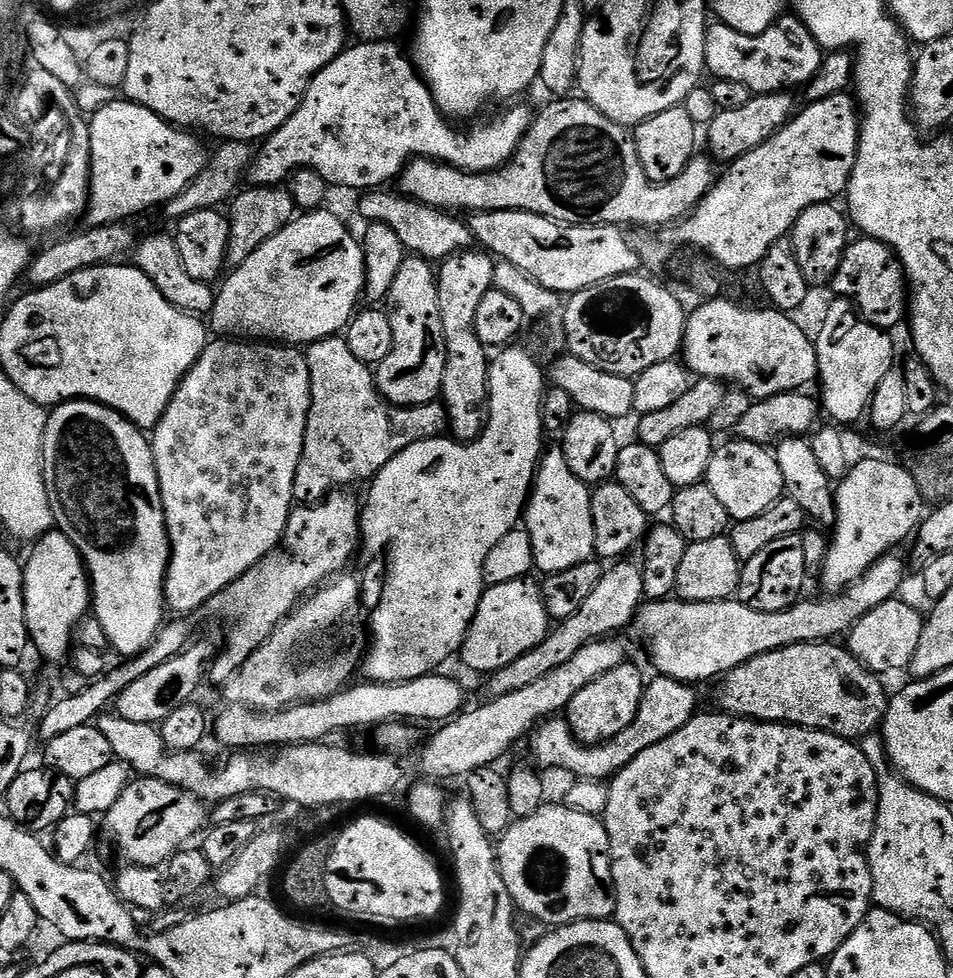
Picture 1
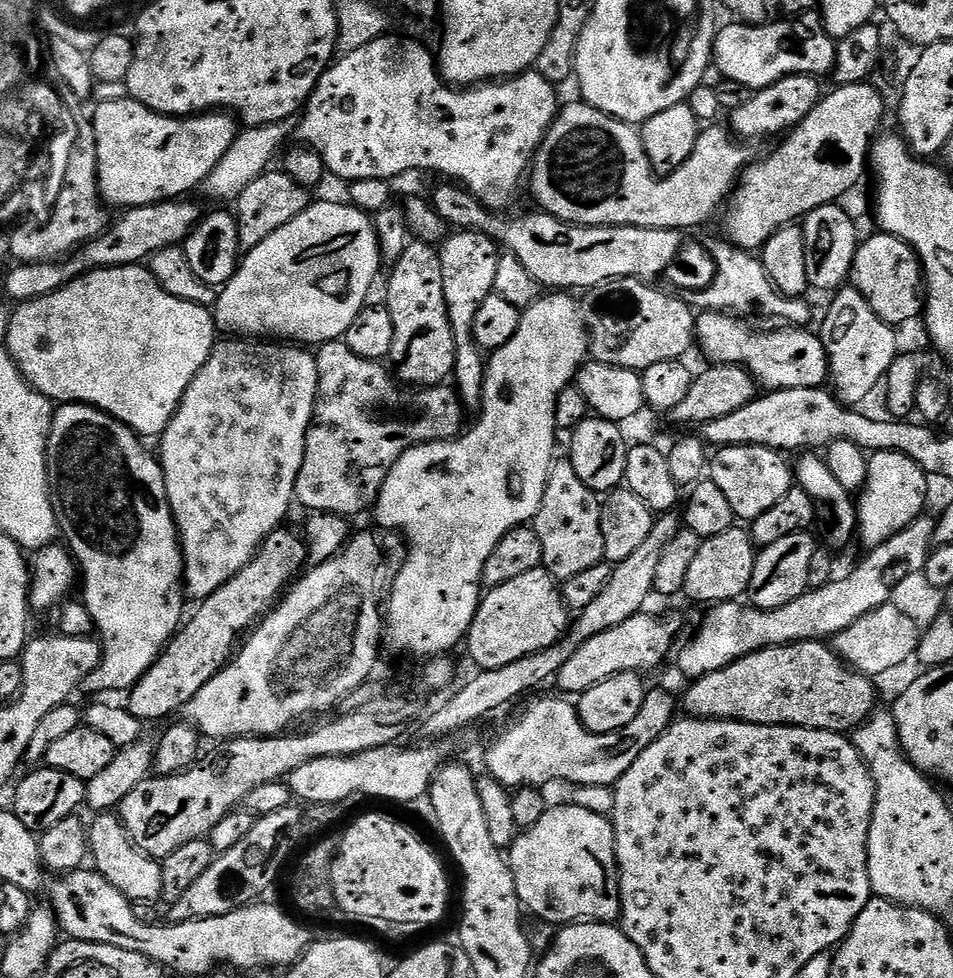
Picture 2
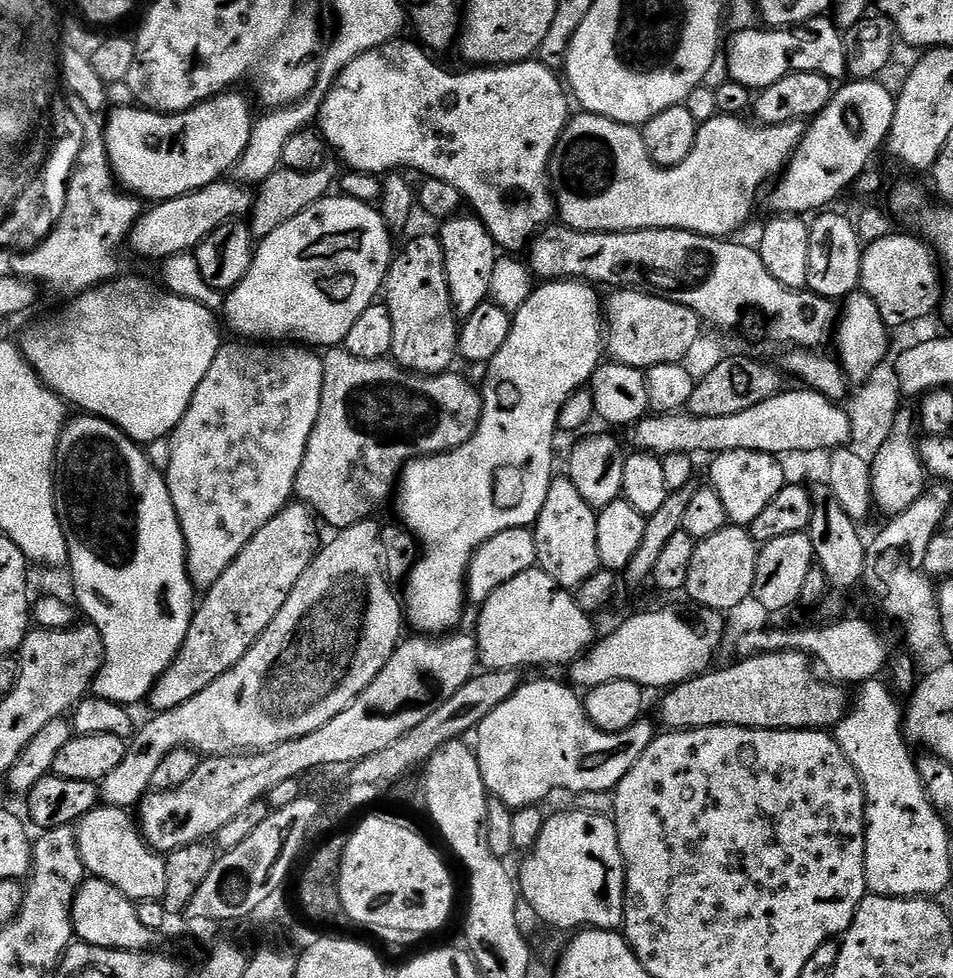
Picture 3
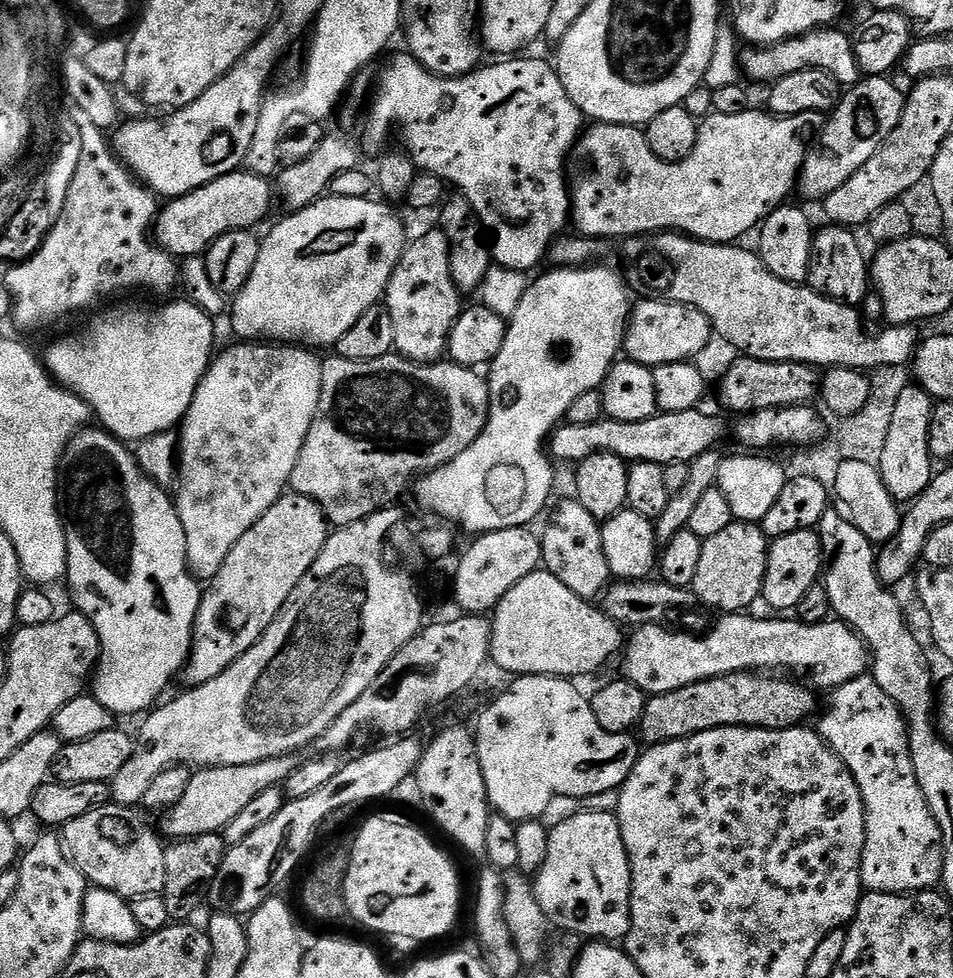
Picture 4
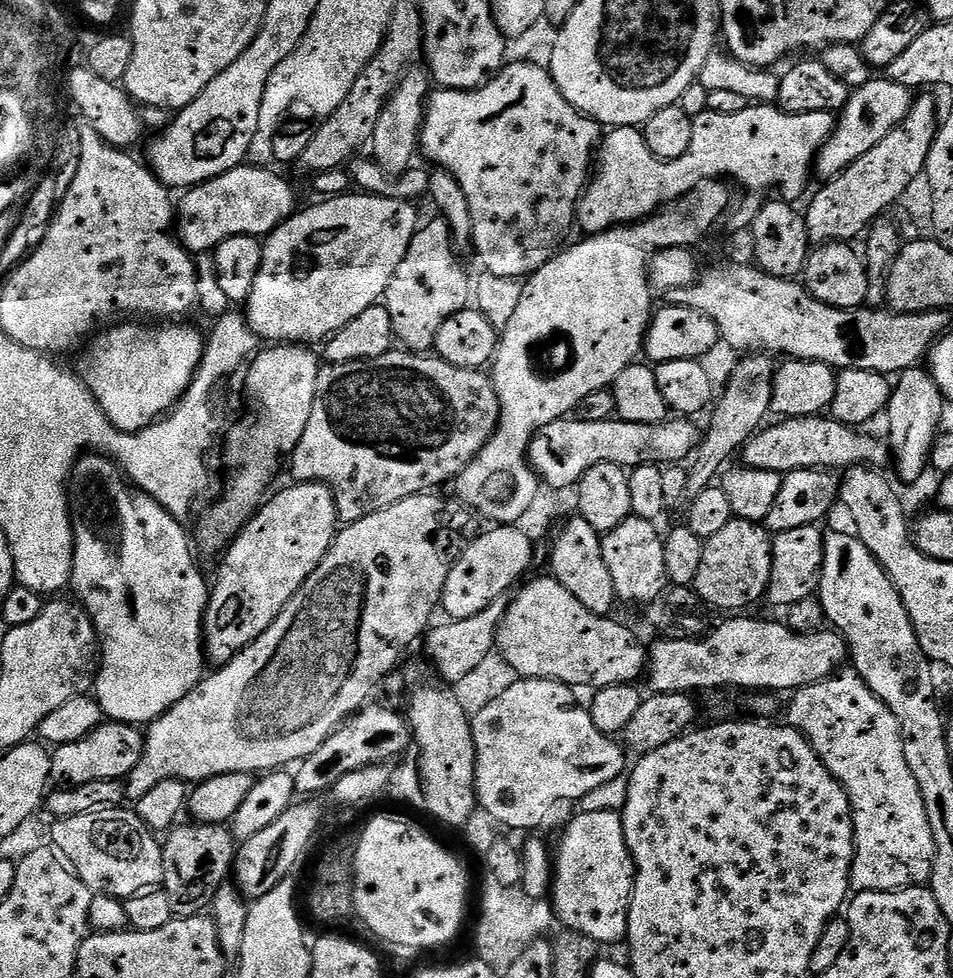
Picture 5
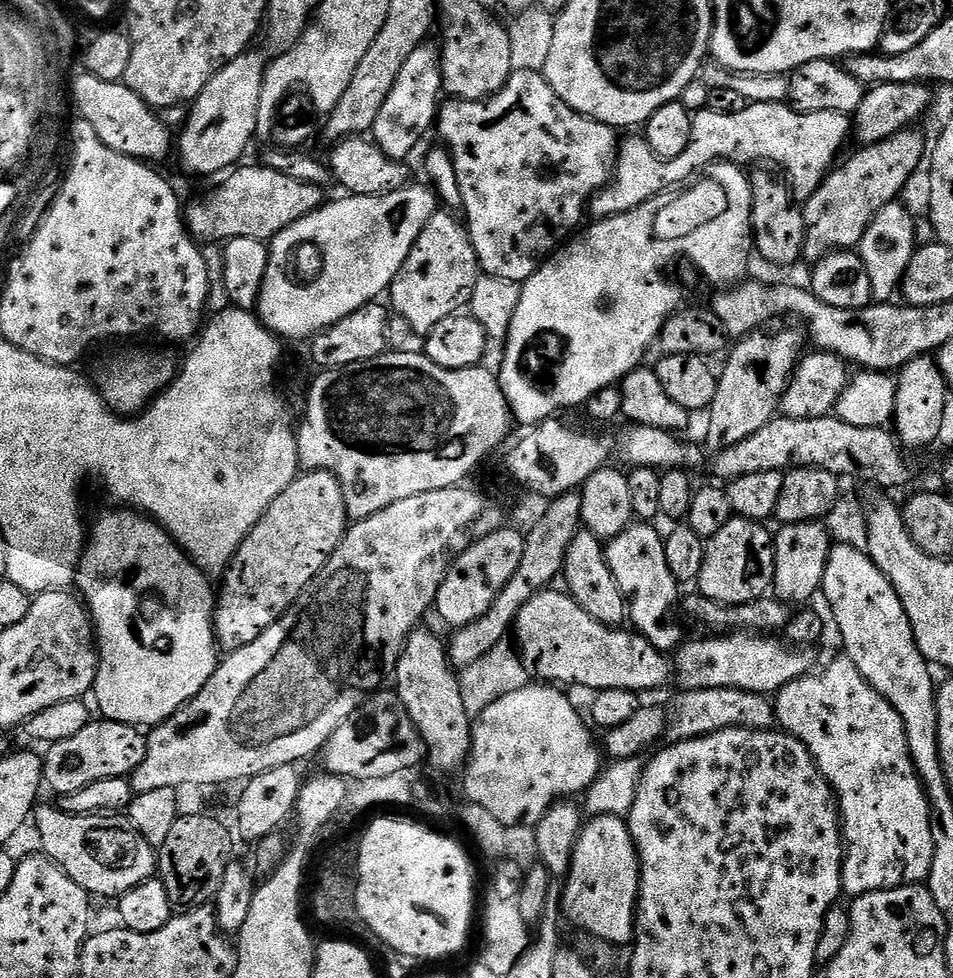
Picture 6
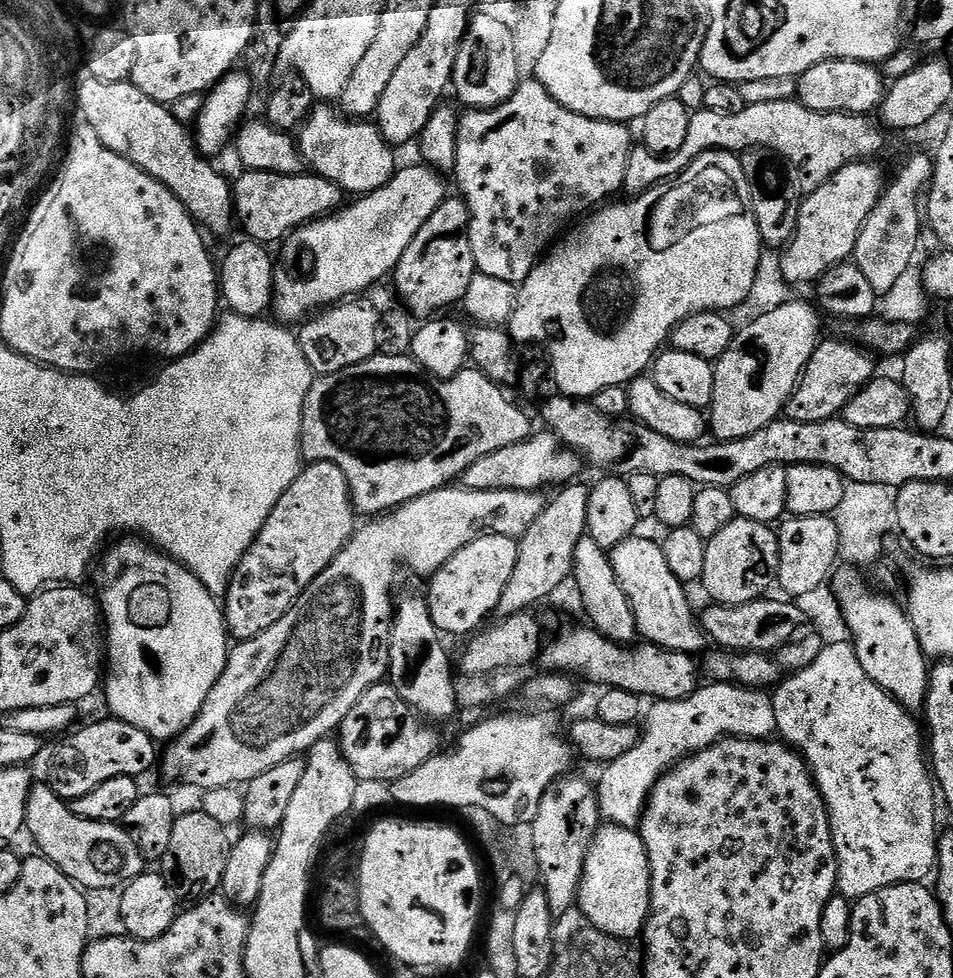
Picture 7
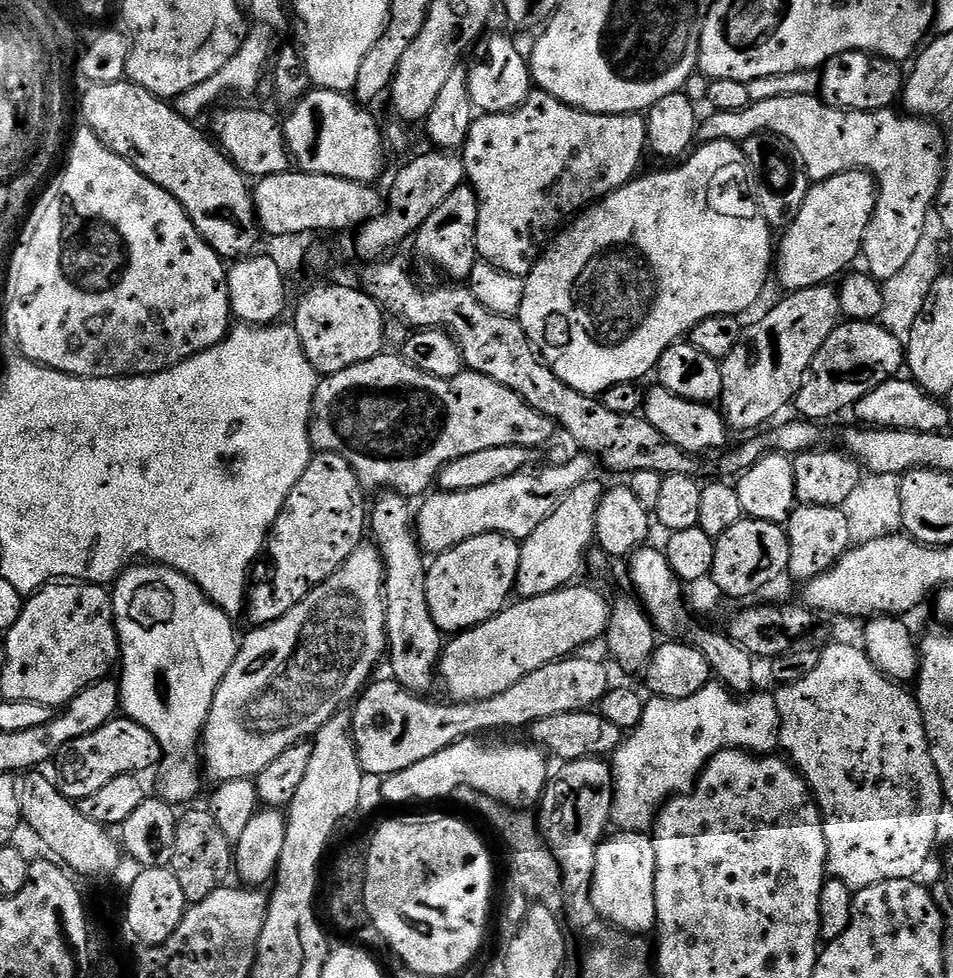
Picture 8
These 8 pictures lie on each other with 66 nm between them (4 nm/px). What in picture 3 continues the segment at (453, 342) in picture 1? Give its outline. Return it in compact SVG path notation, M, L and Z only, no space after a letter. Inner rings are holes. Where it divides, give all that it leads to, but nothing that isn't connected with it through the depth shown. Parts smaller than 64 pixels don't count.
M457 214L439 225L438 235L446 264L446 282L450 302L457 315L469 316L482 306L491 294L491 278L498 259L498 249L488 227L475 214Z

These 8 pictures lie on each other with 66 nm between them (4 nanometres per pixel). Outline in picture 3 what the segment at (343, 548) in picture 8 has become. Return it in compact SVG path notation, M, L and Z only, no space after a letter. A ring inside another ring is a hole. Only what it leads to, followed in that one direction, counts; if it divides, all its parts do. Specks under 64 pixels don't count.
M290 502L281 512L274 514L274 518L270 518L262 526L262 530L258 530L250 538L250 542L246 542L242 552L230 562L226 574L222 574L222 578L218 578L218 582L214 582L214 586L203 593L204 601L195 605L190 630L178 654L148 694L146 704L147 707L152 707L153 713L182 706L182 702L194 698L194 694L206 690L210 682L222 678L222 674L242 662L245 654L256 645L256 639L268 629L270 622L274 622L278 610L282 610L286 598L290 598L290 590L294 590L306 566L310 566L310 562L316 559L318 545L321 543L320 536L316 533L316 524L318 525L317 517L307 504Z

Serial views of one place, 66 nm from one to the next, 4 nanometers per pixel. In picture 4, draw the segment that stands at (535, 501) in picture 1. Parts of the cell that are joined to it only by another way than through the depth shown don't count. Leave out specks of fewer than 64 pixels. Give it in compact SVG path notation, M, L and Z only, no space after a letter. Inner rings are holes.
M575 498L564 500L554 508L551 509L552 517L540 536L543 567L554 574L554 578L558 578L562 586L570 586L570 590L574 590L574 594L578 594L583 600L595 601L608 587L612 576L606 554L602 550L601 521Z

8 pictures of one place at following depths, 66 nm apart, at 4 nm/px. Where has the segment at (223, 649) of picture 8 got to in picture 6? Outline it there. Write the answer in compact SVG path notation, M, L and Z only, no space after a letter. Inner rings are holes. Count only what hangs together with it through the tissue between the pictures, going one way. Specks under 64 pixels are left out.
M120 506L117 512L104 512L96 521L91 521L90 535L86 540L84 555L80 558L80 567L76 570L75 587L82 597L94 625L94 631L98 637L98 667L96 670L96 682L94 685L94 697L100 707L99 715L105 720L117 720L123 724L135 724L144 730L151 730L158 724L165 724L171 716L176 715L180 709L196 697L210 682L218 663L218 645L216 642L216 627L212 624L212 616L216 612L216 596L214 584L200 567L173 542L165 528L160 527L151 516L139 511L129 510Z

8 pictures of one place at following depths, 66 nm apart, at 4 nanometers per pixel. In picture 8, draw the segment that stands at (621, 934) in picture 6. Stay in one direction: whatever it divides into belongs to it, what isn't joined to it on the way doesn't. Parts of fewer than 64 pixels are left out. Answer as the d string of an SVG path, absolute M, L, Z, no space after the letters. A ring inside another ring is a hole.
M617 831L601 844L590 885L590 893L597 917L621 928L623 932L648 934L656 926L656 859L651 835L642 832Z

